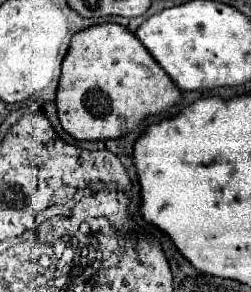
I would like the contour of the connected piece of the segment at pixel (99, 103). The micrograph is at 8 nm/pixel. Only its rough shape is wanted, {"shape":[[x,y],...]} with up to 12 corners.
{"shape":[[135,33],[73,37],[55,105],[79,141],[119,139],[183,95]]}

